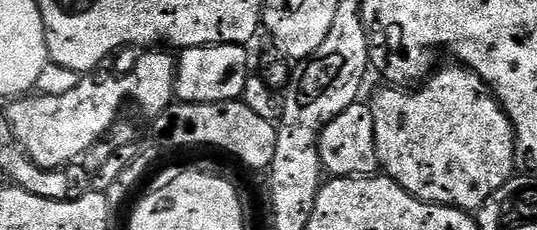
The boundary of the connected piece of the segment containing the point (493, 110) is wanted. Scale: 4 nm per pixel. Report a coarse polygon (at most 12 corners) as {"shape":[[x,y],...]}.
{"shape":[[463,65],[370,99],[376,161],[423,203],[476,213],[516,134]]}

